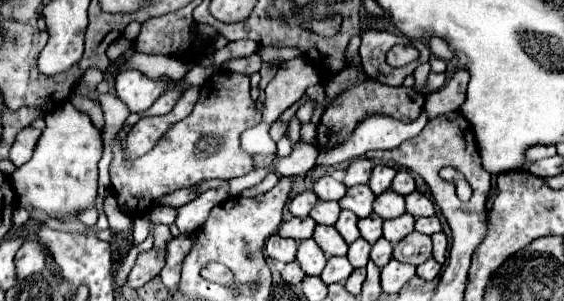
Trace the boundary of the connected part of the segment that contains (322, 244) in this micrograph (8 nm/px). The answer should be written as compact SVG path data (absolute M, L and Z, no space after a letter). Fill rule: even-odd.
M317 226L313 232L313 240L319 244L319 248L325 252L327 258L347 254L347 244L343 242L343 238L335 230L335 226Z

